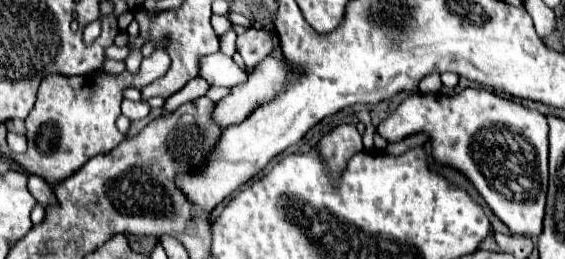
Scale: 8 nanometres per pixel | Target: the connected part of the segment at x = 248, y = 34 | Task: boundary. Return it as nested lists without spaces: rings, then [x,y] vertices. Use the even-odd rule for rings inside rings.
[[[273,17],[267,28],[249,28],[245,33],[237,35],[237,51],[241,53],[247,69],[255,67],[271,51],[271,33],[276,31]]]

